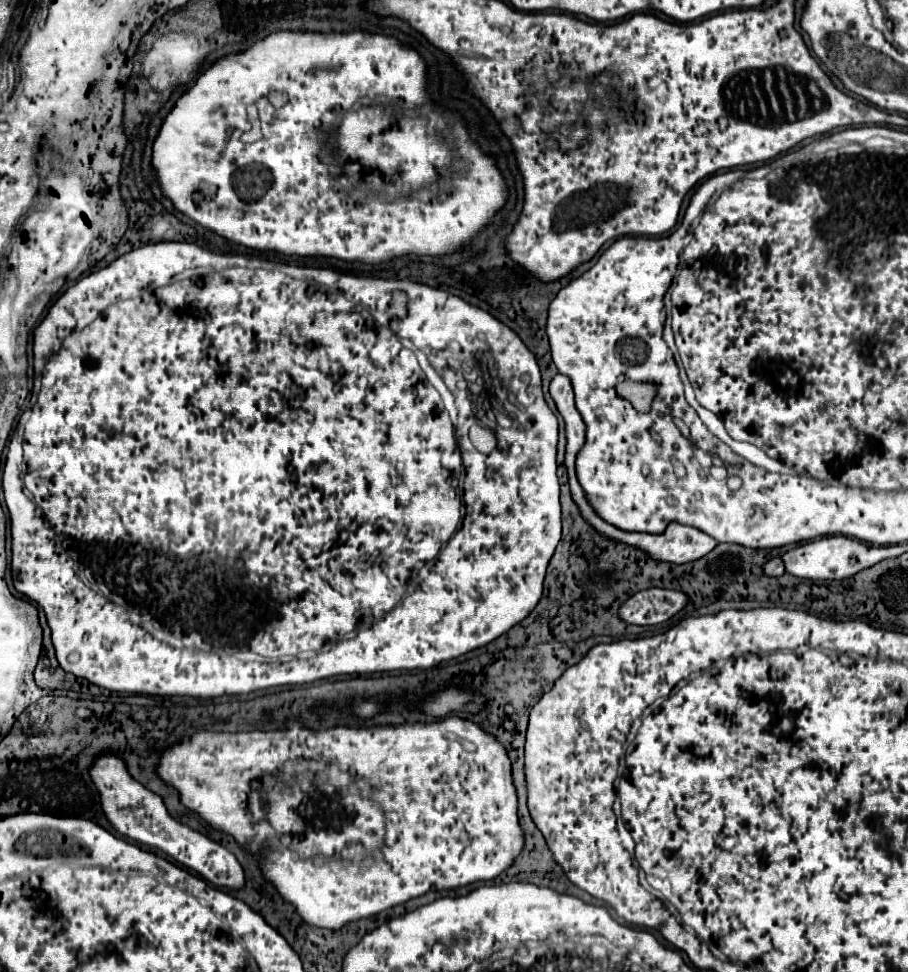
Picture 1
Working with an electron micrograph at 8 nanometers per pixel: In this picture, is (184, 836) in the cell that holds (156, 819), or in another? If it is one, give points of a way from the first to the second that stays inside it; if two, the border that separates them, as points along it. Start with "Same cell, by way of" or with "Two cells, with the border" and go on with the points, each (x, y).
Same cell, by way of (172, 827)

